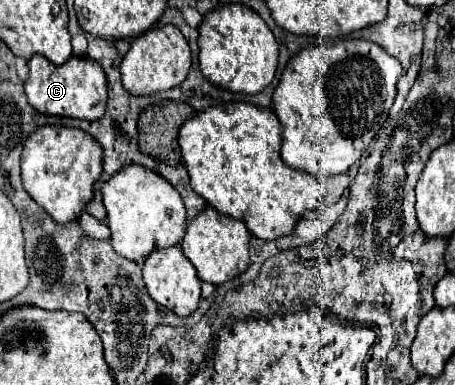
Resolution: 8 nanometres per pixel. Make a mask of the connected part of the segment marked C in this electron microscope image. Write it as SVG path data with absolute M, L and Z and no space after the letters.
M42 55L28 61L30 75L24 83L30 105L42 115L72 117L72 119L100 119L106 111L106 75L100 63L86 57L72 57L64 65L54 65Z

